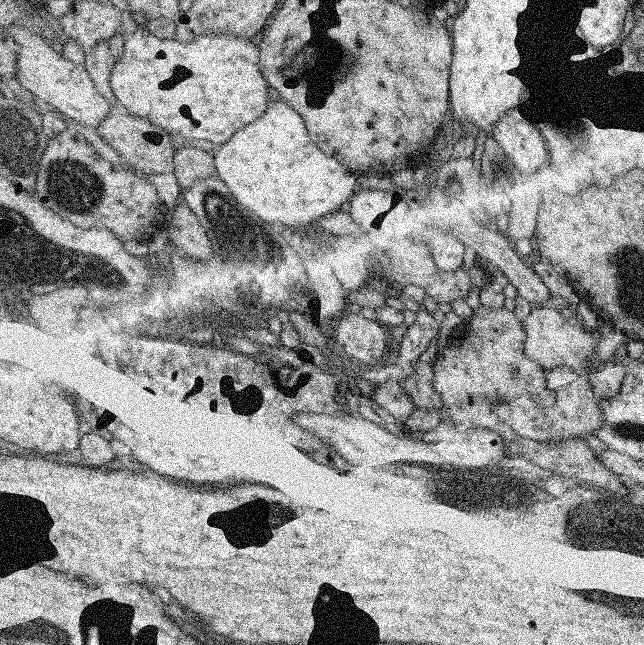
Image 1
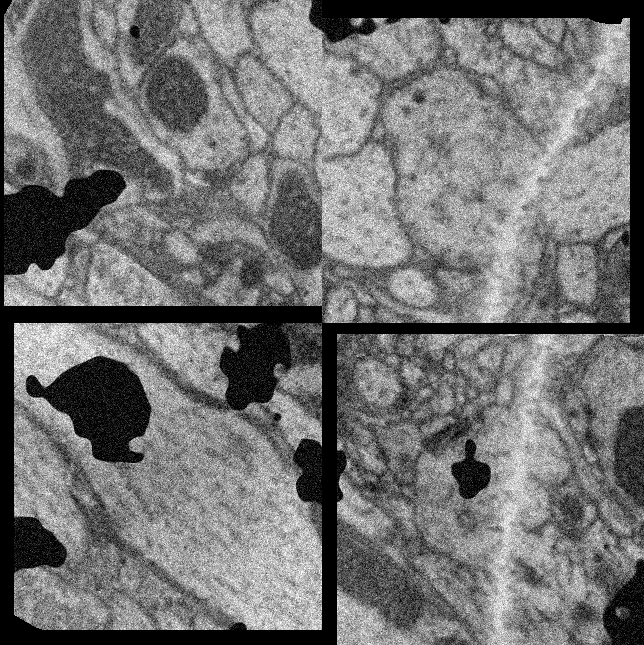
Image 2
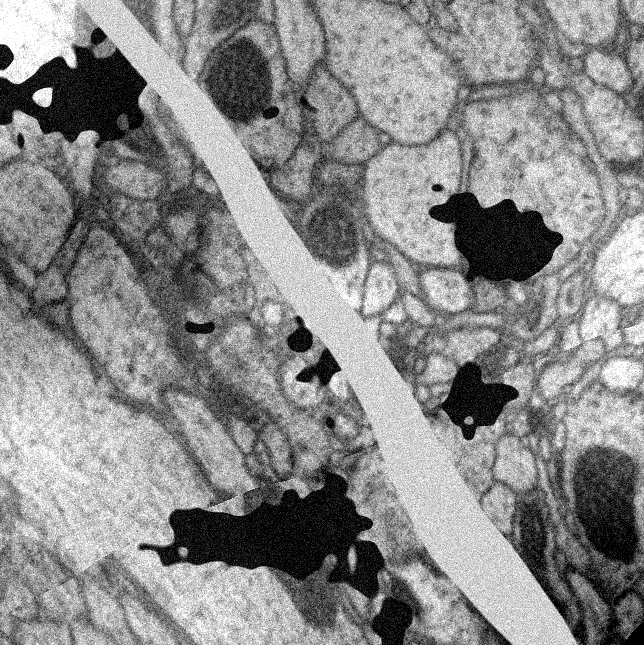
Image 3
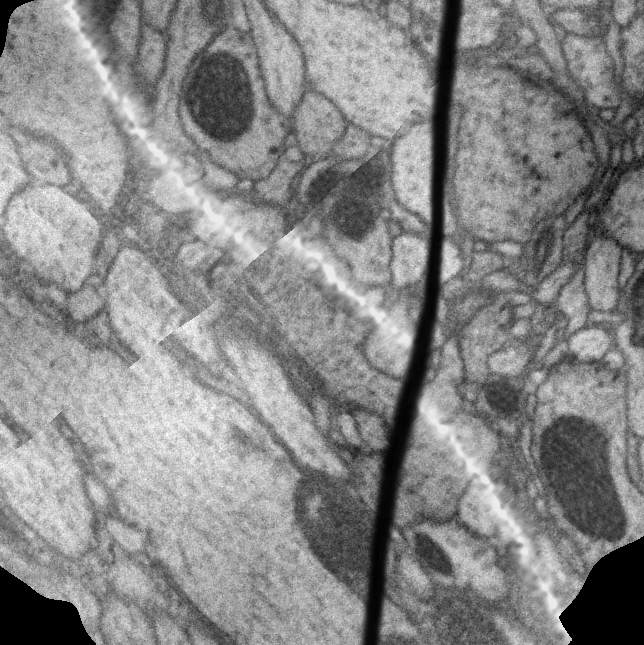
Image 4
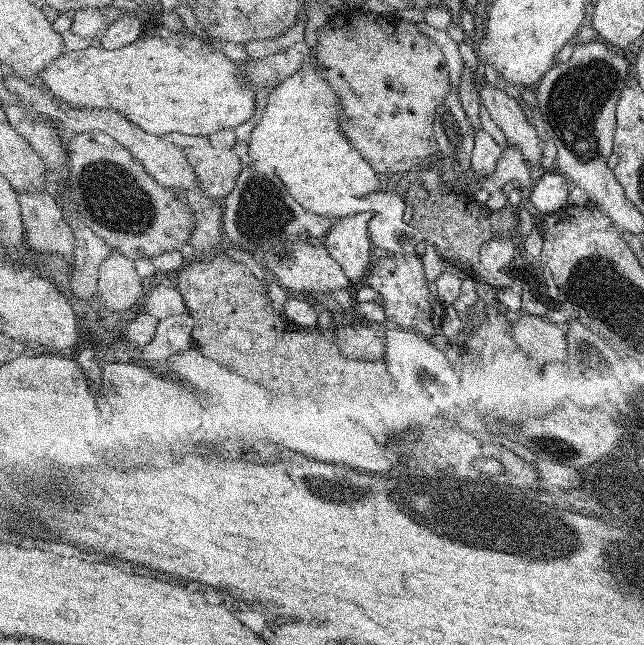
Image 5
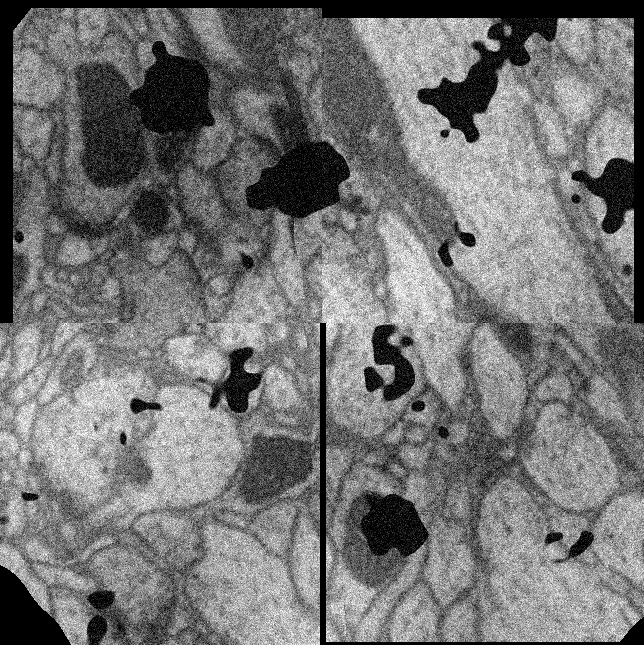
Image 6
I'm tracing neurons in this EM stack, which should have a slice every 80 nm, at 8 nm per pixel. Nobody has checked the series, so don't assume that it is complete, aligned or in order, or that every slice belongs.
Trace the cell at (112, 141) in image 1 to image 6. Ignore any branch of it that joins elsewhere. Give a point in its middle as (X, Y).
(271, 525)

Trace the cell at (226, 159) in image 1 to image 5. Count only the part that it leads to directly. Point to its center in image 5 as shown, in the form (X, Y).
(299, 149)

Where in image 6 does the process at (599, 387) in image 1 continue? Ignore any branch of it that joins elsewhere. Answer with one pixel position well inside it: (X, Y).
(215, 134)

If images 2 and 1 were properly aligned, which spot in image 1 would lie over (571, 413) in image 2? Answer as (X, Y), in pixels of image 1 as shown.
(554, 285)

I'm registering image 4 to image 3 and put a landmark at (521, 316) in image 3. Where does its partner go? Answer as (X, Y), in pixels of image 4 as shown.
(518, 272)

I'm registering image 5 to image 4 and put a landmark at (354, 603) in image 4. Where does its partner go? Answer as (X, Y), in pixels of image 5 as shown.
(503, 560)

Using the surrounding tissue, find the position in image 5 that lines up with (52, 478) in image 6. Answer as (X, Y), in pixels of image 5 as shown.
(385, 30)

